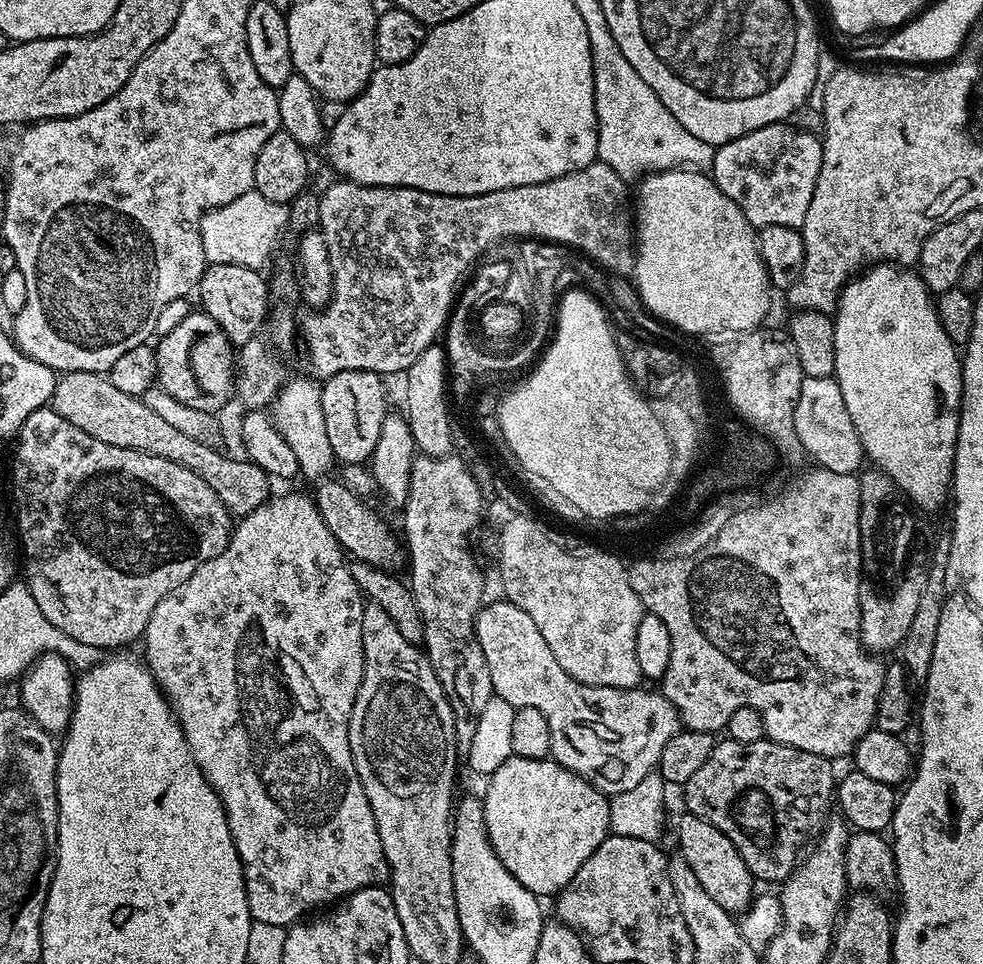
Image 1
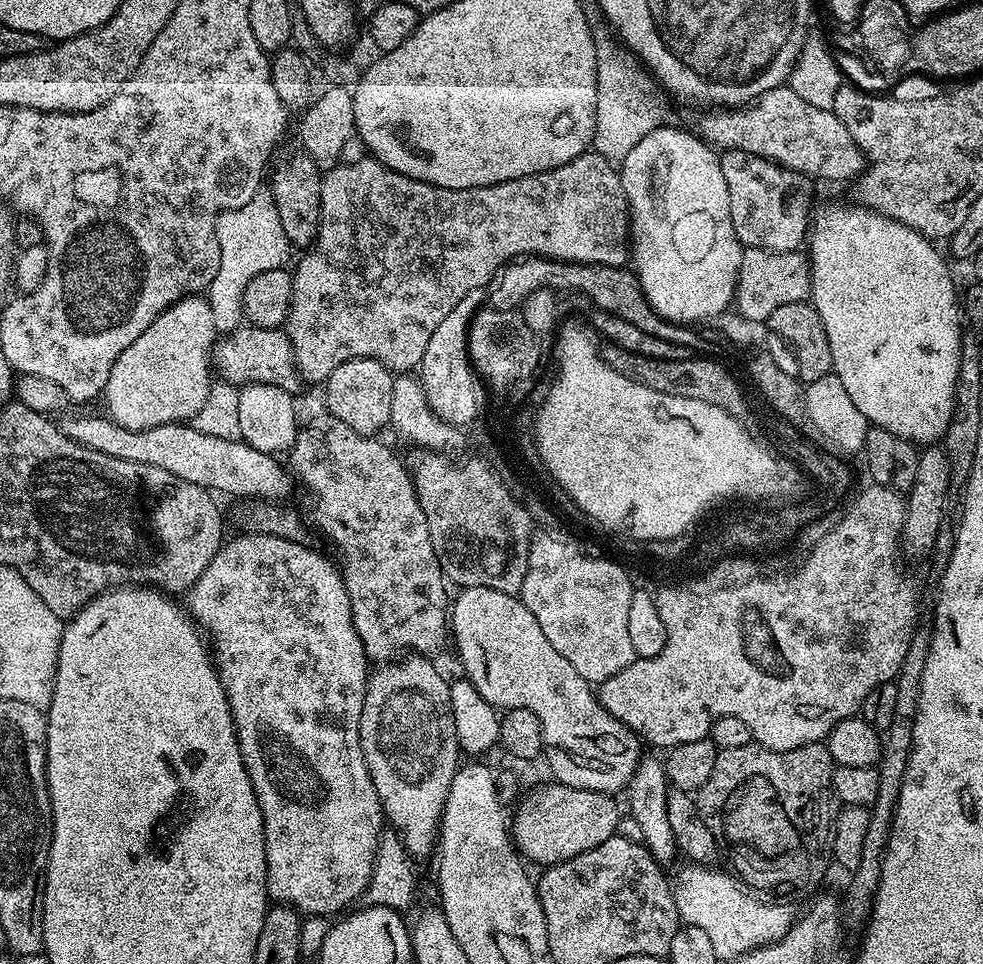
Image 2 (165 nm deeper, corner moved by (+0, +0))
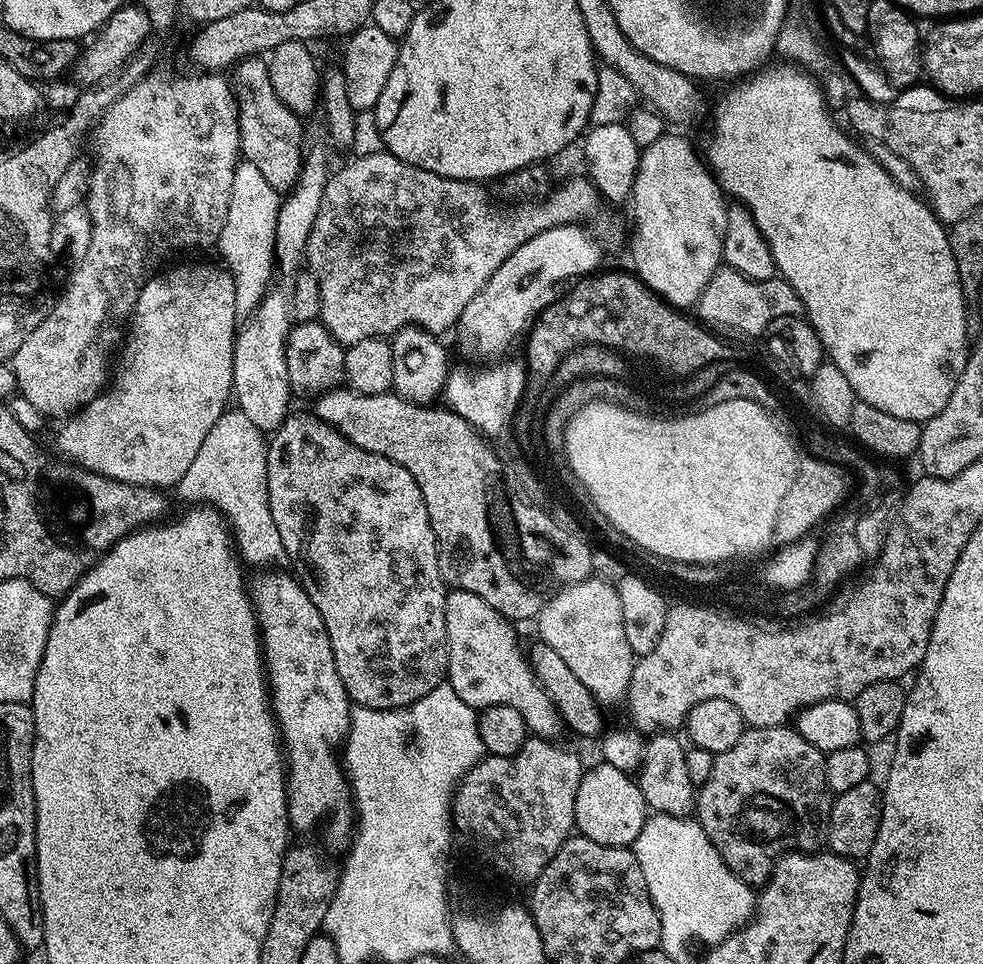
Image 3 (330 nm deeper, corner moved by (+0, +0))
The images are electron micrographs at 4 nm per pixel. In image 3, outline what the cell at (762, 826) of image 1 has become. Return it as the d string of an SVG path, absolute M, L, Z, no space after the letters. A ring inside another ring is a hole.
M749 727L730 750L715 753L715 758L710 778L699 785L694 816L706 830L710 842L714 842L726 866L730 866L742 882L763 886L771 878L782 850L815 852L827 841L828 817L834 796L826 786L825 753L810 746L795 727Z

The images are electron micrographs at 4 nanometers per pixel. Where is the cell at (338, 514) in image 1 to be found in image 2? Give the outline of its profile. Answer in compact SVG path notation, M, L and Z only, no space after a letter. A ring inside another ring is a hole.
M65 415L63 419L59 421L60 429L62 434L66 434L66 438L70 438L74 442L78 442L82 446L86 446L90 450L98 450L102 454L110 454L110 458L126 458L126 462L142 462L146 466L158 466L162 470L170 470L170 474L174 474L174 478L186 478L186 482L194 482L198 486L208 489L209 492L213 494L221 494L220 492L225 492L228 496L252 496L248 498L259 498L264 502L284 502L287 501L287 496L292 492L292 480L294 484L294 476L291 471L285 465L280 465L275 455L270 452L263 452L262 450L254 450L254 446L244 443L243 440L238 439L236 441L231 441L229 439L214 438L213 435L202 434L198 429L194 428L191 423L181 422L179 424L163 424L162 426L154 426L153 428L147 428L146 430L126 430L122 426L118 426L113 420L105 418L103 415L100 416L68 416Z

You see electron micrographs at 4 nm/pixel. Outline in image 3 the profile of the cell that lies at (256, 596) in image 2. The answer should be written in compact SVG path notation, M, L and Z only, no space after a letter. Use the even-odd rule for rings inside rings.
M260 570L257 576L250 580L250 595L252 604L256 607L256 620L260 624L260 643L264 653L264 670L268 678L268 687L270 689L270 703L272 705L272 714L276 717L276 727L280 729L280 738L286 757L286 779L288 782L288 822L293 829L300 832L308 832L311 828L316 828L319 824L328 824L328 836L332 840L347 841L354 832L354 801L352 799L352 789L348 786L348 777L345 776L342 767L341 757L338 755L338 749L342 741L348 734L348 722L352 717L350 709L350 699L347 694L346 686L343 685L342 678L339 677L338 667L335 666L334 652L331 649L330 638L327 636L326 626L323 624L323 618L319 610L314 606L314 602L308 597L308 591L303 583L295 575L287 576L280 570Z

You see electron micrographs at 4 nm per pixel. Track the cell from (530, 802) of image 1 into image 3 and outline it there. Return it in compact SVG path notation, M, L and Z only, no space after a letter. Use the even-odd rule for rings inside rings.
M600 762L597 768L585 771L576 795L575 831L602 846L627 848L635 845L642 826L648 821L650 809L642 798L639 783L629 773Z

